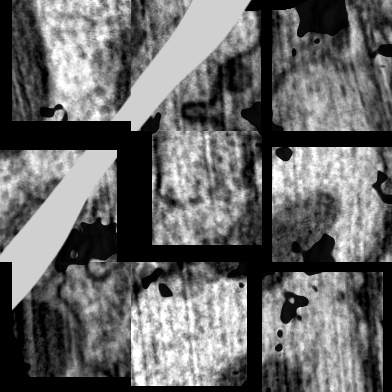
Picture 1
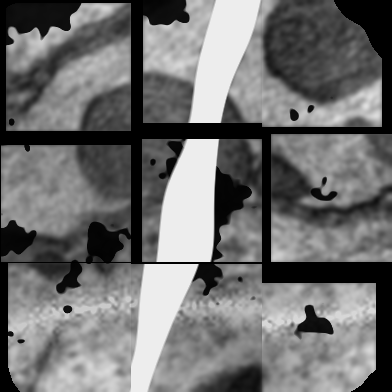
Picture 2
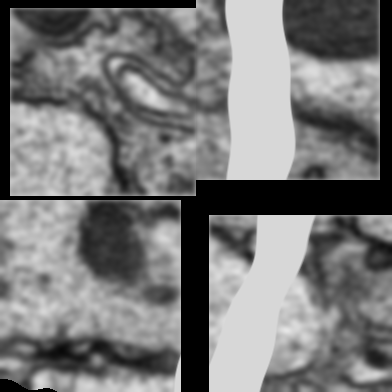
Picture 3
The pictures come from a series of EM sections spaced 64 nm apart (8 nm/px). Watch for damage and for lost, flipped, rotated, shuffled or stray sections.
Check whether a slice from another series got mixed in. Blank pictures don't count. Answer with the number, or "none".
none

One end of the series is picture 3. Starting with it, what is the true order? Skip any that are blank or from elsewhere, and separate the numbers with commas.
3, 1, 2

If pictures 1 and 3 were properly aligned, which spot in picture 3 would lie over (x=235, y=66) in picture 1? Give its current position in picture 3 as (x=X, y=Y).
(x=390, y=255)

